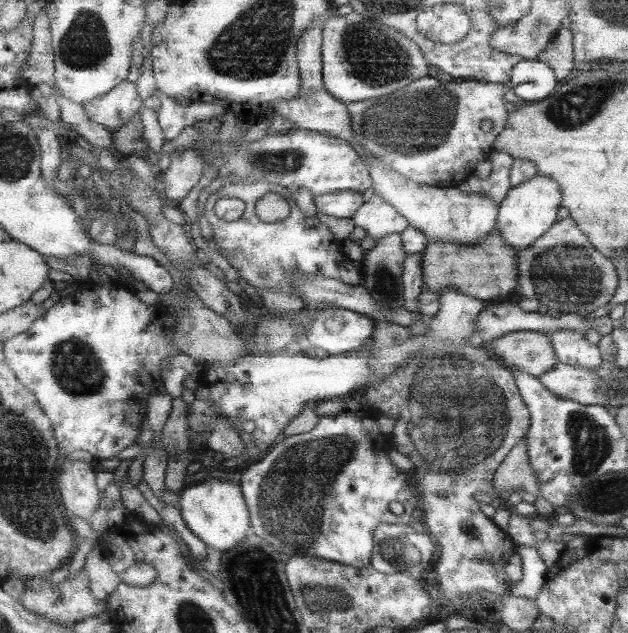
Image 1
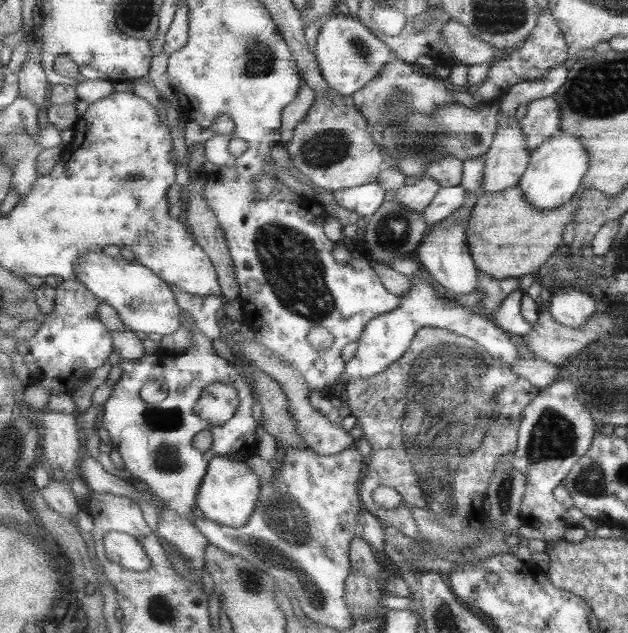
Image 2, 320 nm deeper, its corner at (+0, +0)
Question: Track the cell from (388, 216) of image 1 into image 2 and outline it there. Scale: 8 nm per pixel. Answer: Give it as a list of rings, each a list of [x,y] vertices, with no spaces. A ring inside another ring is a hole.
[[[424,175],[415,185],[405,184],[394,195],[404,207],[415,212],[424,212],[442,188],[437,181],[435,177]]]

